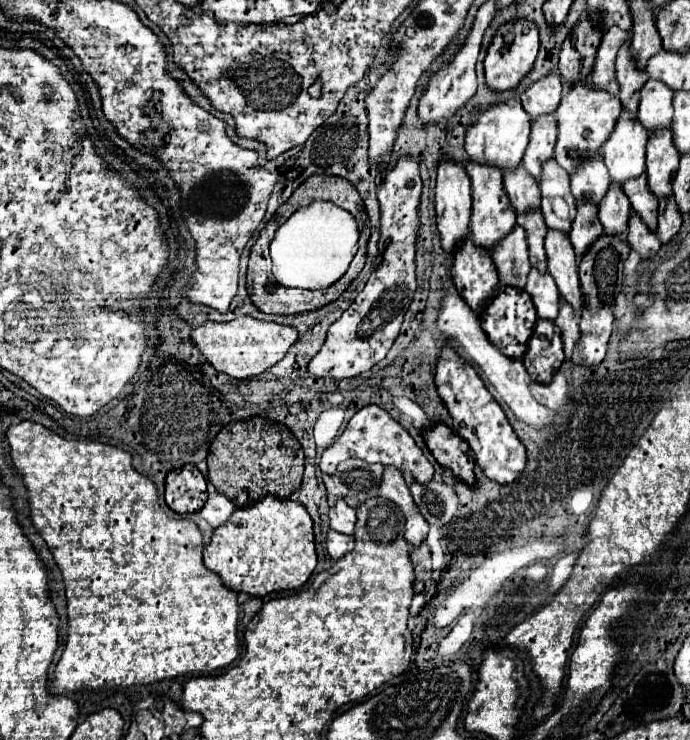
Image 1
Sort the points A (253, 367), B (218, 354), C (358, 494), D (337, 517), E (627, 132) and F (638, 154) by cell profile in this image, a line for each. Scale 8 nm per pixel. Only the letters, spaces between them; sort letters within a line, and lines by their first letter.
A B
C
D
E F

